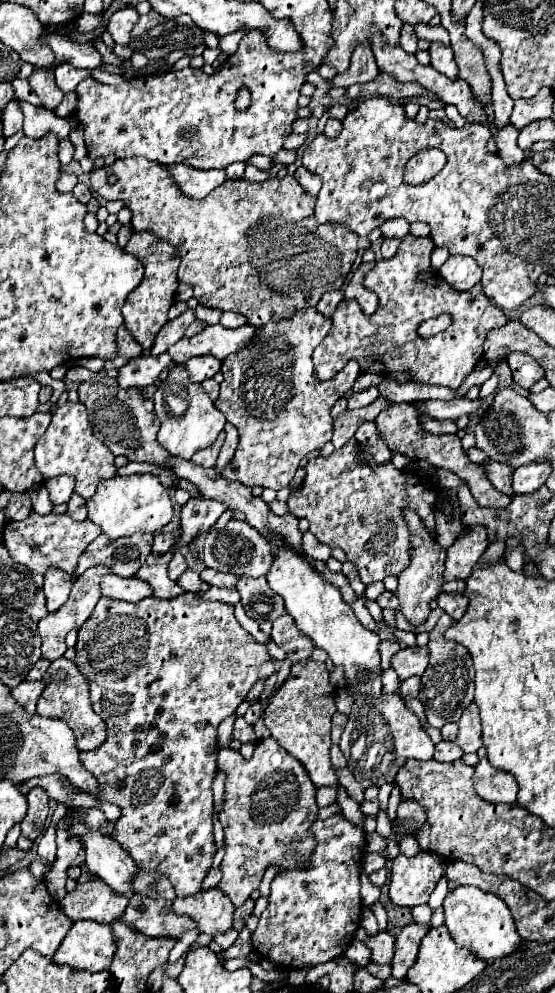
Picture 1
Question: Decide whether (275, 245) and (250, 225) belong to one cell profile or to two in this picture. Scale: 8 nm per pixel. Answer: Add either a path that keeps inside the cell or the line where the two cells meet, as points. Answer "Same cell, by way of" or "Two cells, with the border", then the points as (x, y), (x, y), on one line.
Same cell, by way of (260, 238)

